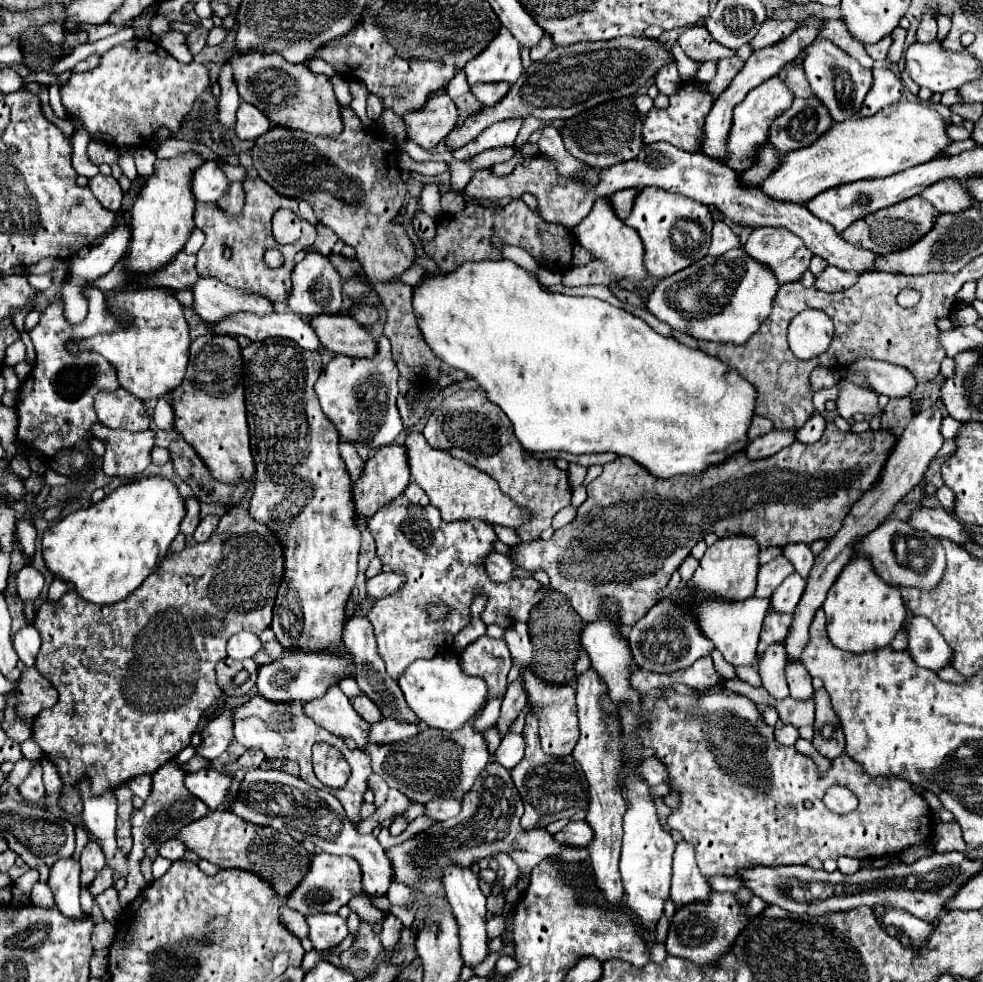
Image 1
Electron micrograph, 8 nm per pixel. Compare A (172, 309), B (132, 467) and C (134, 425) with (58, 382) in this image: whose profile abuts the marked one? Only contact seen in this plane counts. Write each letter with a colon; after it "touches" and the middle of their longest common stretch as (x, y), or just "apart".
A: touches (98, 352)
B: touches (93, 430)
C: touches (96, 396)

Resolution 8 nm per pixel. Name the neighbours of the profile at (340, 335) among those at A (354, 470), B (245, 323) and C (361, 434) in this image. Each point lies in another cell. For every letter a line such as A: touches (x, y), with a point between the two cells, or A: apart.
A: apart
B: touches (316, 333)
C: touches (355, 357)

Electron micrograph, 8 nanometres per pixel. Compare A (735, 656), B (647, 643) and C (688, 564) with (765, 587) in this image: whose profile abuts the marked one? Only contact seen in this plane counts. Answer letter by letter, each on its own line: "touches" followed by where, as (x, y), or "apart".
A: touches (761, 597)
B: touches (756, 579)
C: apart

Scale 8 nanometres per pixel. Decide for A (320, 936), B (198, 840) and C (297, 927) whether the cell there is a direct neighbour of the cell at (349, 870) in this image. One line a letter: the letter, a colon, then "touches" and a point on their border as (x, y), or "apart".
A: touches (321, 913)
B: touches (302, 879)
C: touches (294, 909)

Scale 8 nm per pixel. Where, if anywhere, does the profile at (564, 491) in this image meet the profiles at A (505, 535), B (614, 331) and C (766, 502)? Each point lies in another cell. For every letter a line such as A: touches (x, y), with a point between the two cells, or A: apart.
A: touches (518, 536)
B: touches (507, 418)
C: touches (530, 541)

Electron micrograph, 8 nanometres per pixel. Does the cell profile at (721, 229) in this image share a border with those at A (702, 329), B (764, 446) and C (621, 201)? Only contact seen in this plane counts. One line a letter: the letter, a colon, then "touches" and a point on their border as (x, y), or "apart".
A: touches (724, 252)
B: apart
C: apart

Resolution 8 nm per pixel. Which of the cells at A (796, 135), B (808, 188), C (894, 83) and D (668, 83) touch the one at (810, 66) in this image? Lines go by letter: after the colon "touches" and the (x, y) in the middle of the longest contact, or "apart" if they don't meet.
A: touches (824, 107)
B: touches (846, 119)
C: touches (868, 92)
D: apart

